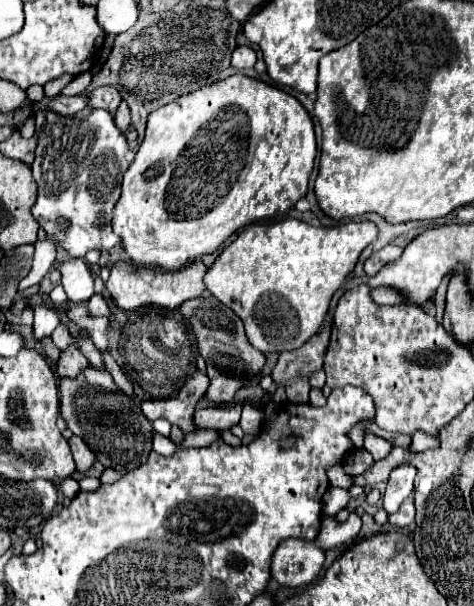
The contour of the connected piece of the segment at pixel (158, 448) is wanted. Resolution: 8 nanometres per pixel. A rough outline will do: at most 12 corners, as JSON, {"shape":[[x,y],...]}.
{"shape":[[154,433],[154,451],[172,455],[178,445],[168,437]]}

